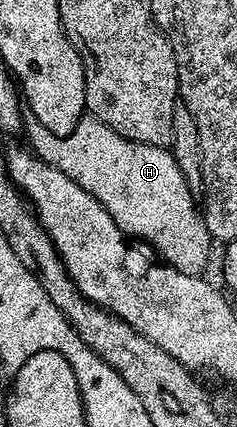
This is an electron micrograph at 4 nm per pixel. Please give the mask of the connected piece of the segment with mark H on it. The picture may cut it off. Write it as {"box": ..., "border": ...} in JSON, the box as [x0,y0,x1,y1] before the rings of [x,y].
{"box":[25,113,213,275],"border":[[[90,113],[84,114],[77,129],[73,129],[73,133],[68,135],[49,133],[49,129],[45,129],[45,125],[41,125],[41,121],[28,118],[25,123],[26,135],[28,139],[26,142],[29,144],[30,150],[34,151],[38,158],[61,169],[61,173],[65,173],[65,177],[73,177],[73,181],[77,181],[77,185],[81,185],[81,189],[85,189],[93,197],[97,197],[97,201],[101,201],[101,205],[107,210],[109,217],[113,217],[113,221],[124,236],[130,237],[132,240],[134,240],[133,238],[144,239],[149,246],[155,247],[156,253],[154,252],[154,254],[162,262],[181,273],[203,275],[206,272],[207,262],[211,259],[213,240],[200,208],[197,206],[196,196],[189,189],[174,155],[168,148],[129,141],[125,137],[121,137],[121,133],[109,129],[109,125],[105,125]]]}

